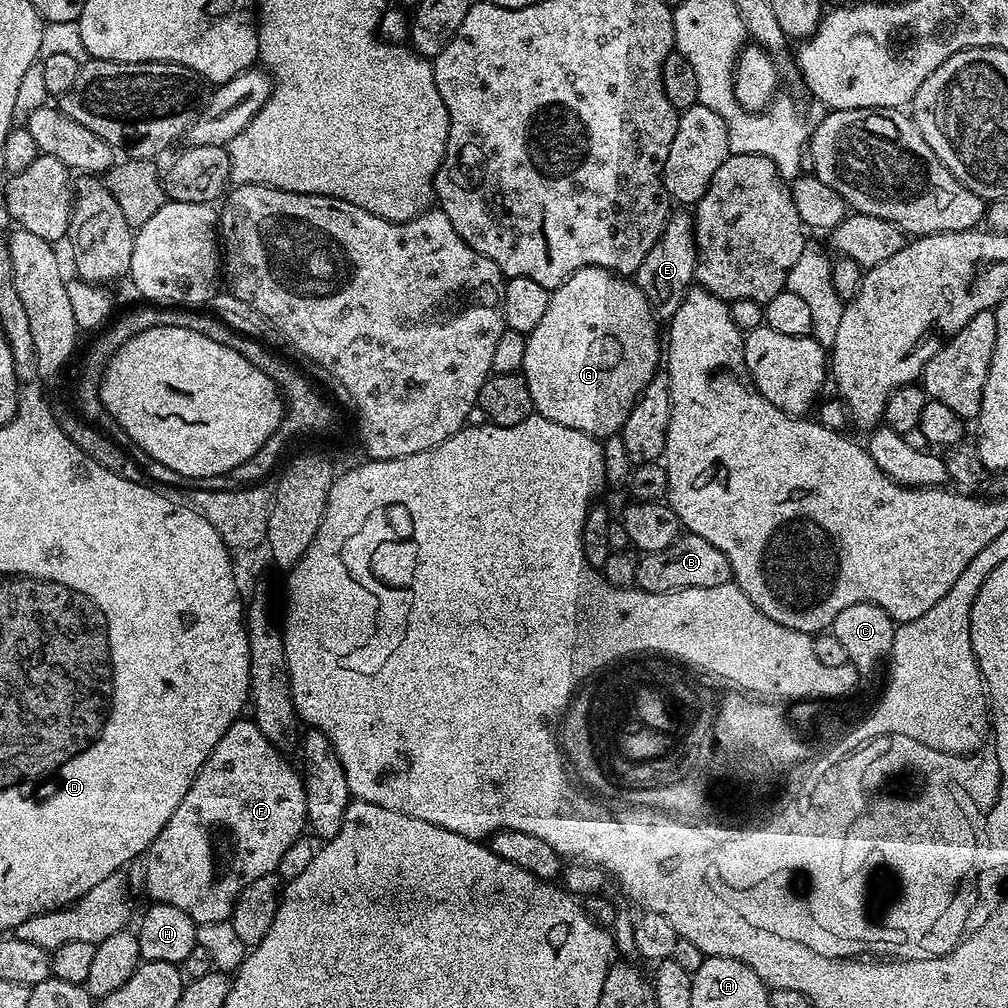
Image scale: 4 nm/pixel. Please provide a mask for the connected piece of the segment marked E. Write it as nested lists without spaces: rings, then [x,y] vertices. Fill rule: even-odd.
[[[676,211],[669,215],[660,240],[654,242],[650,254],[642,258],[642,266],[638,266],[634,274],[634,282],[652,305],[655,315],[660,318],[671,318],[674,310],[678,310],[682,298],[693,287],[696,274],[696,226],[693,217],[684,213],[687,211]]]

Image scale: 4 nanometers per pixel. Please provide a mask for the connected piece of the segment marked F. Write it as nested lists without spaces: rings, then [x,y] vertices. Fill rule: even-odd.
[[[241,718],[229,726],[202,770],[198,770],[190,790],[186,790],[186,798],[178,802],[178,810],[170,814],[170,822],[162,826],[162,834],[154,838],[143,857],[144,888],[149,901],[186,910],[197,926],[222,923],[231,917],[232,905],[254,878],[276,872],[282,854],[305,835],[308,822],[304,781],[284,756],[287,755],[258,730],[255,720]]]

